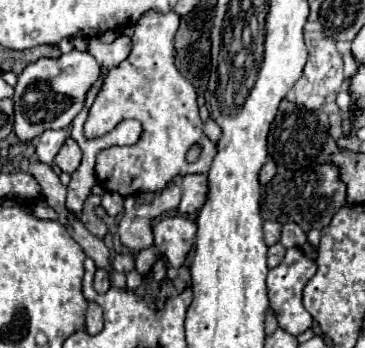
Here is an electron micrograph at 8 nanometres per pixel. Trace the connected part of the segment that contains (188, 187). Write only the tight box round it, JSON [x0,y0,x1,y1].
[178,174,208,214]

